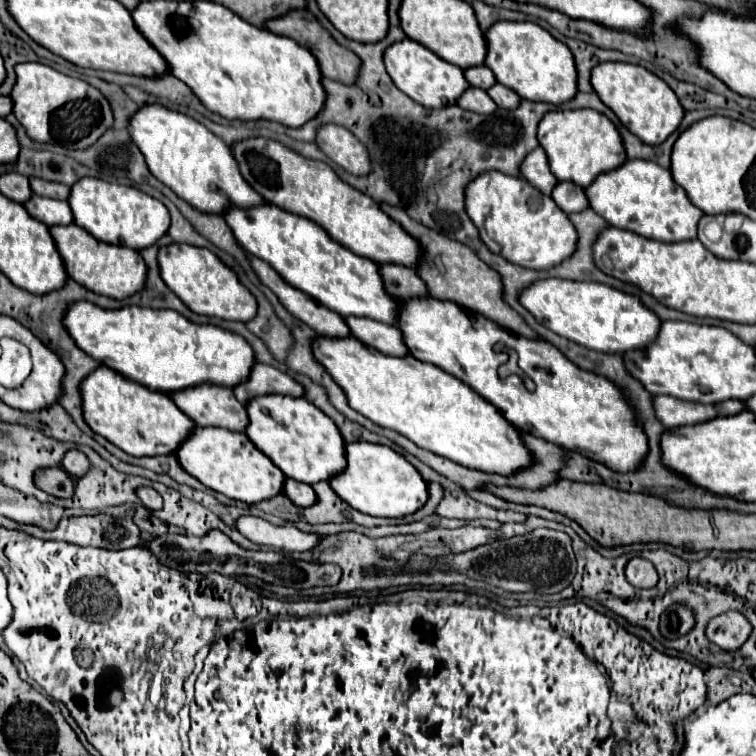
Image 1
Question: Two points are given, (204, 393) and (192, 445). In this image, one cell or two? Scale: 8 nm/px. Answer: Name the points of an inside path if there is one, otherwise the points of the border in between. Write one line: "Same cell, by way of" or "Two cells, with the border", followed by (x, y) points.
Two cells, with the border (196, 425), (202, 427), (226, 428), (227, 430), (232, 430), (233, 432), (244, 432)

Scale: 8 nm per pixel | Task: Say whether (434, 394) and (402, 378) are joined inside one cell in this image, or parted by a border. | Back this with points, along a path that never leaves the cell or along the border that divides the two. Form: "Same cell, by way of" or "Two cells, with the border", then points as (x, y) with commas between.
Same cell, by way of (418, 386)

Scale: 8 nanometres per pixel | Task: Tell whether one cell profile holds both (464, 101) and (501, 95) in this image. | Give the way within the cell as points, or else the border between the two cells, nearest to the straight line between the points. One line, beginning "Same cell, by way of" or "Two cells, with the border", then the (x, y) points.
Two cells, with the border (487, 91), (487, 94), (490, 96), (490, 99), (493, 100), (493, 102), (495, 102), (495, 104), (498, 106), (498, 109)

